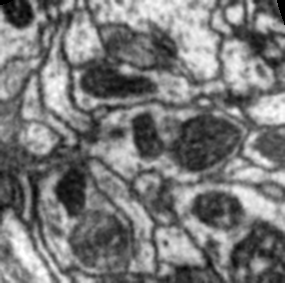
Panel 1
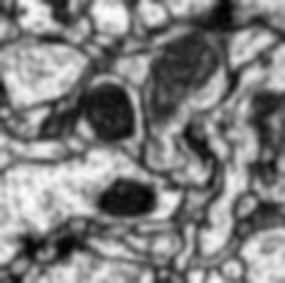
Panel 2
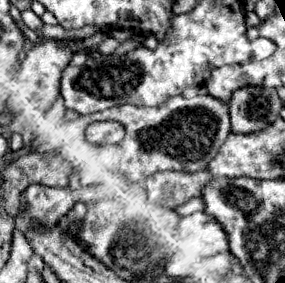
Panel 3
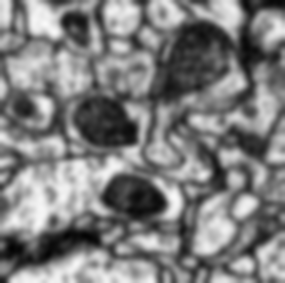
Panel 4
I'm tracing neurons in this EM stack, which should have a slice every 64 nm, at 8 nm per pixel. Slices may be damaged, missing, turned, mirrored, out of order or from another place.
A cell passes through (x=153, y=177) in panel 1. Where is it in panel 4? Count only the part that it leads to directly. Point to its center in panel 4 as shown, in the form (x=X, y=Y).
(x=138, y=74)

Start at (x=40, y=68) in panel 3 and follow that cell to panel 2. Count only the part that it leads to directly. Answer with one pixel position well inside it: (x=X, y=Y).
(x=268, y=78)

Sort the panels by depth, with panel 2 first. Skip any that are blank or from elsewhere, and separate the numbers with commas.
2, 4, 3, 1

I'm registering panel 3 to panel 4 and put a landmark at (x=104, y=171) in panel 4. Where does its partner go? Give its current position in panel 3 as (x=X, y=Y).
(x=158, y=87)

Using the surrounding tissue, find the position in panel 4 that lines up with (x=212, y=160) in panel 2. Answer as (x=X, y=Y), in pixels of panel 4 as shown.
(x=214, y=161)

